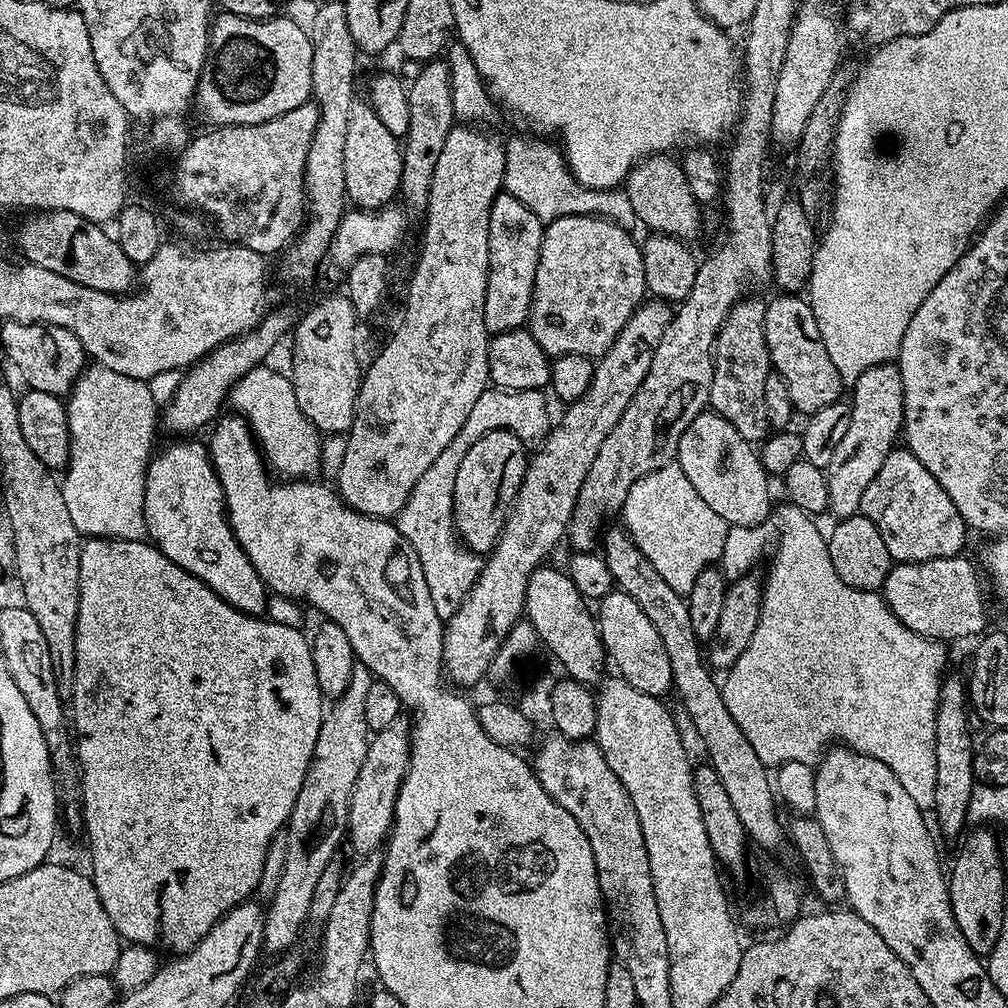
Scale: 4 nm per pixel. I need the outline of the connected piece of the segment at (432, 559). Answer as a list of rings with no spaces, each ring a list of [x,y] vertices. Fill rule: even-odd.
[[[490,386],[483,391],[478,401],[474,402],[474,407],[462,428],[458,430],[458,434],[434,460],[434,465],[415,483],[406,506],[396,517],[399,532],[418,554],[423,578],[429,587],[430,600],[440,620],[446,622],[453,616],[461,602],[467,599],[473,582],[480,576],[483,568],[483,559],[479,553],[470,552],[465,548],[459,550],[453,522],[454,483],[458,469],[466,458],[466,451],[494,429],[508,429],[528,446],[543,443],[551,432],[552,425],[550,408],[544,395],[547,398],[543,389],[510,392]],[[456,544],[461,554],[458,553]]]

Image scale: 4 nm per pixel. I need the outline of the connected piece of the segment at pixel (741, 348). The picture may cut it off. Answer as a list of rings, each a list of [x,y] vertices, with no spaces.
[[[741,298],[737,300],[732,309],[728,311],[728,317],[724,320],[724,325],[720,328],[720,333],[716,336],[716,346],[714,349],[714,359],[712,369],[714,378],[710,382],[710,394],[708,402],[711,411],[717,412],[719,416],[730,422],[735,430],[741,434],[742,438],[751,442],[760,442],[769,435],[768,419],[764,416],[764,383],[770,371],[770,361],[768,359],[768,347],[766,346],[766,334],[764,333],[764,306],[765,301],[748,300]]]

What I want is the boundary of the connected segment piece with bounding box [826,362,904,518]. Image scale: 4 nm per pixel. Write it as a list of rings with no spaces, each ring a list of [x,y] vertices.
[[[895,363],[870,366],[870,370],[863,372],[851,385],[850,392],[850,426],[846,426],[846,435],[838,442],[838,450],[834,450],[834,458],[830,458],[826,469],[828,512],[836,518],[860,512],[866,486],[870,486],[874,474],[882,470],[882,462],[892,453],[904,427],[904,391],[900,369]]]

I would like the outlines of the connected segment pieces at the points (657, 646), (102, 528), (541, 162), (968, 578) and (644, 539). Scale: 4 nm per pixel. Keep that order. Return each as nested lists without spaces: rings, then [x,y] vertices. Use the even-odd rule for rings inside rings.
[[[613,590],[598,601],[598,627],[600,642],[604,646],[607,659],[617,668],[619,679],[624,680],[631,688],[637,688],[642,694],[663,697],[667,688],[673,687],[670,658],[666,654],[666,646],[654,630],[654,622],[642,614],[642,606],[630,598],[630,594]]]
[[[92,366],[77,380],[66,400],[68,425],[72,435],[72,457],[68,460],[62,487],[71,521],[84,538],[109,540],[144,540],[148,536],[144,516],[144,491],[152,448],[152,435],[158,428],[158,405],[143,380],[118,374],[109,368]]]
[[[512,140],[506,144],[503,191],[518,198],[518,202],[522,202],[522,206],[526,206],[526,210],[530,210],[542,222],[557,220],[563,216],[602,216],[605,220],[613,220],[618,226],[631,229],[637,223],[637,218],[634,206],[630,206],[627,191],[584,188],[572,177],[572,171],[568,168],[563,151],[555,143],[553,144],[547,144],[544,140]]]
[[[961,554],[959,556],[923,560],[913,564],[893,563],[888,576],[884,579],[882,595],[888,604],[888,609],[898,618],[898,622],[902,622],[902,626],[914,630],[914,634],[925,636],[927,640],[939,640],[941,642],[964,640],[967,636],[976,638],[989,627],[989,625],[987,626],[988,604],[984,601],[986,584],[978,571],[977,565],[973,561],[972,565],[966,557],[967,555]]]
[[[673,462],[646,474],[630,486],[622,509],[622,527],[646,556],[650,566],[666,578],[670,590],[686,594],[702,570],[713,567],[725,549],[730,525],[714,514],[690,486],[690,478]]]

